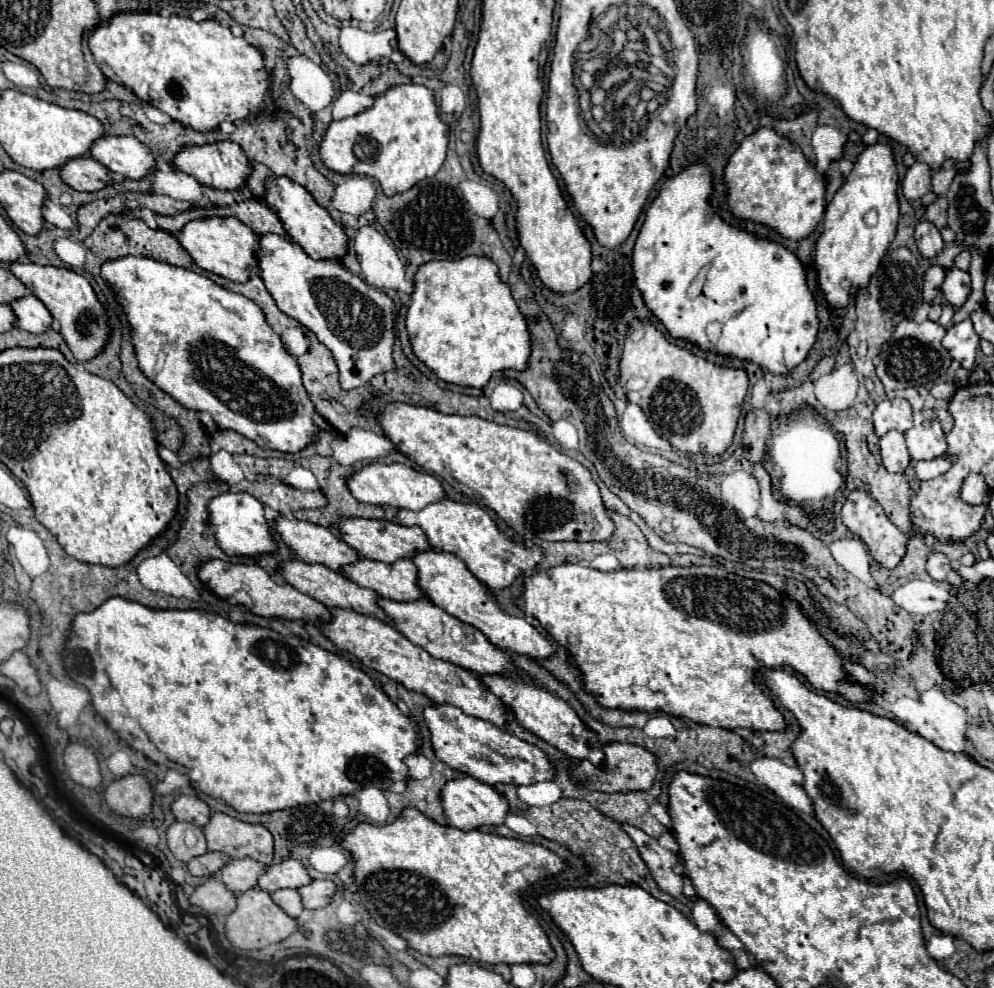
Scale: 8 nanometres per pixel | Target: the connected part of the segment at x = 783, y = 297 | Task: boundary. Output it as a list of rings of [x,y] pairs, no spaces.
[[[696,162],[690,164],[686,168],[682,168],[678,174],[670,176],[664,180],[658,196],[654,198],[654,202],[648,206],[646,210],[646,220],[644,226],[636,238],[634,244],[634,256],[632,256],[632,270],[634,270],[634,280],[638,290],[644,296],[646,306],[652,310],[652,314],[656,314],[662,324],[666,326],[666,330],[674,336],[674,338],[684,338],[694,342],[696,346],[702,346],[706,350],[714,350],[718,354],[726,354],[732,358],[740,358],[740,360],[752,360],[756,364],[760,364],[762,368],[776,372],[776,374],[788,374],[796,364],[800,364],[808,350],[812,348],[814,340],[816,340],[816,332],[818,332],[818,312],[816,312],[816,300],[806,284],[806,268],[802,266],[802,262],[798,260],[796,254],[792,254],[786,246],[782,246],[776,240],[770,238],[758,238],[754,232],[746,232],[742,228],[730,226],[720,214],[717,214],[712,206],[710,206],[710,198],[712,198],[712,172],[708,168],[708,164],[704,162]]]

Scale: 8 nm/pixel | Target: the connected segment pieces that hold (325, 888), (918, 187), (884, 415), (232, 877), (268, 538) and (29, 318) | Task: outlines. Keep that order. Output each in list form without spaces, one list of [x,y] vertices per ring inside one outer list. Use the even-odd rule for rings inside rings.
[[[314,880],[308,886],[298,888],[300,896],[302,896],[302,904],[306,908],[318,910],[330,904],[330,900],[336,896],[336,884],[330,880]]]
[[[916,162],[908,168],[904,180],[902,180],[902,192],[908,200],[916,200],[926,196],[932,190],[932,168],[924,166],[922,162]]]
[[[904,398],[882,400],[874,410],[874,430],[884,436],[888,430],[906,432],[912,426],[912,406]]]
[[[236,858],[218,872],[218,878],[236,894],[258,888],[256,882],[264,874],[264,866],[254,858]]]
[[[226,492],[210,500],[210,524],[216,530],[218,546],[228,556],[248,556],[258,558],[262,554],[272,554],[278,550],[278,544],[270,532],[270,522],[264,518],[264,504],[246,492]]]
[[[32,294],[12,302],[10,306],[16,314],[18,328],[30,334],[44,334],[44,330],[52,326],[52,314],[48,314],[48,308],[38,298],[32,298]]]

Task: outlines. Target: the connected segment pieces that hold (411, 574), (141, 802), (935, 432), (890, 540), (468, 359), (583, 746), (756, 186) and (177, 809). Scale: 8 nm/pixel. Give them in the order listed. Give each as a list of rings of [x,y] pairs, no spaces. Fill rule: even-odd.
[[[362,558],[356,564],[344,566],[342,574],[388,600],[414,602],[426,596],[424,590],[418,588],[418,572],[412,560],[396,560],[394,564],[384,564]]]
[[[128,774],[106,788],[106,804],[122,816],[140,818],[152,812],[154,792],[144,774]]]
[[[934,408],[914,412],[914,426],[906,432],[906,444],[912,460],[932,460],[946,452],[946,438]]]
[[[852,490],[846,496],[846,502],[842,506],[842,522],[848,526],[848,530],[856,536],[862,538],[862,542],[866,542],[872,558],[884,566],[884,568],[894,568],[904,552],[906,552],[906,536],[894,526],[894,524],[886,524],[886,514],[884,508],[878,502],[872,502],[872,498],[868,494],[864,494],[864,490]]]
[[[468,256],[462,260],[432,260],[418,268],[416,290],[412,292],[406,314],[406,330],[414,354],[444,382],[482,388],[494,372],[526,370],[532,354],[528,324],[512,298],[508,284],[500,282],[498,266],[486,256]]]
[[[480,676],[480,680],[486,684],[490,692],[500,696],[502,702],[512,708],[514,718],[520,722],[520,726],[534,732],[538,738],[546,740],[548,744],[552,744],[554,748],[558,748],[560,752],[564,752],[574,760],[590,760],[594,766],[600,766],[600,762],[604,762],[604,752],[600,750],[602,746],[600,738],[596,738],[596,734],[592,734],[592,730],[584,726],[578,714],[562,698],[550,694],[548,690],[528,686],[528,682],[522,678],[512,680],[504,676]]]
[[[772,126],[756,128],[742,140],[738,150],[730,156],[724,180],[728,184],[730,210],[736,216],[762,222],[784,238],[806,238],[824,216],[828,178],[816,170],[796,142],[776,134]]]
[[[180,796],[178,800],[174,800],[172,814],[176,816],[176,820],[192,822],[196,826],[206,826],[210,820],[210,808],[198,796]]]

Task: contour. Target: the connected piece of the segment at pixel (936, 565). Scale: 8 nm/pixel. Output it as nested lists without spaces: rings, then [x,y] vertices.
[[[930,552],[928,560],[926,560],[926,572],[934,580],[946,580],[946,576],[948,576],[950,570],[952,570],[952,564],[946,558],[946,554],[942,554],[942,552]]]

